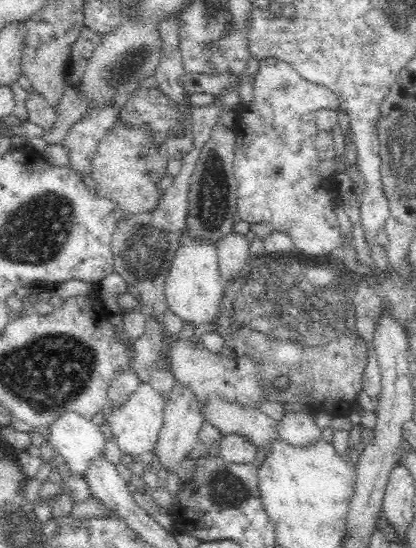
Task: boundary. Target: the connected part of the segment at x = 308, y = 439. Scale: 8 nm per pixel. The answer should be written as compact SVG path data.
M305 411L285 413L277 424L278 436L291 446L307 446L322 438L322 431L313 421L313 413Z

